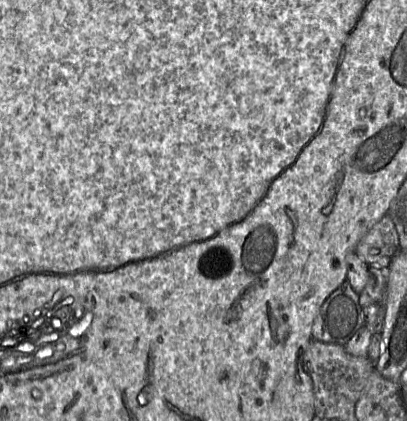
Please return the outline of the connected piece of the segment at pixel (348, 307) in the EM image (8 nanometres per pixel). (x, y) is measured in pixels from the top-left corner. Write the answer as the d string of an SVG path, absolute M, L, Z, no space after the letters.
M345 280L327 297L315 316L312 338L345 346L364 325L359 294Z

